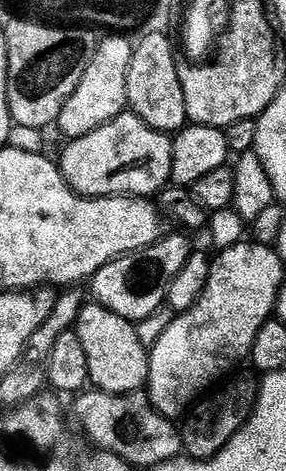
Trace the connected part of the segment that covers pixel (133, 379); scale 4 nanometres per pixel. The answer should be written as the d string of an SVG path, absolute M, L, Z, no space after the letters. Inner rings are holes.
M96 300L82 307L79 312L76 329L80 336L80 344L84 347L84 356L88 356L89 385L109 394L133 394L141 391L150 381L150 355L148 347L140 340L138 327L124 316L112 312Z

